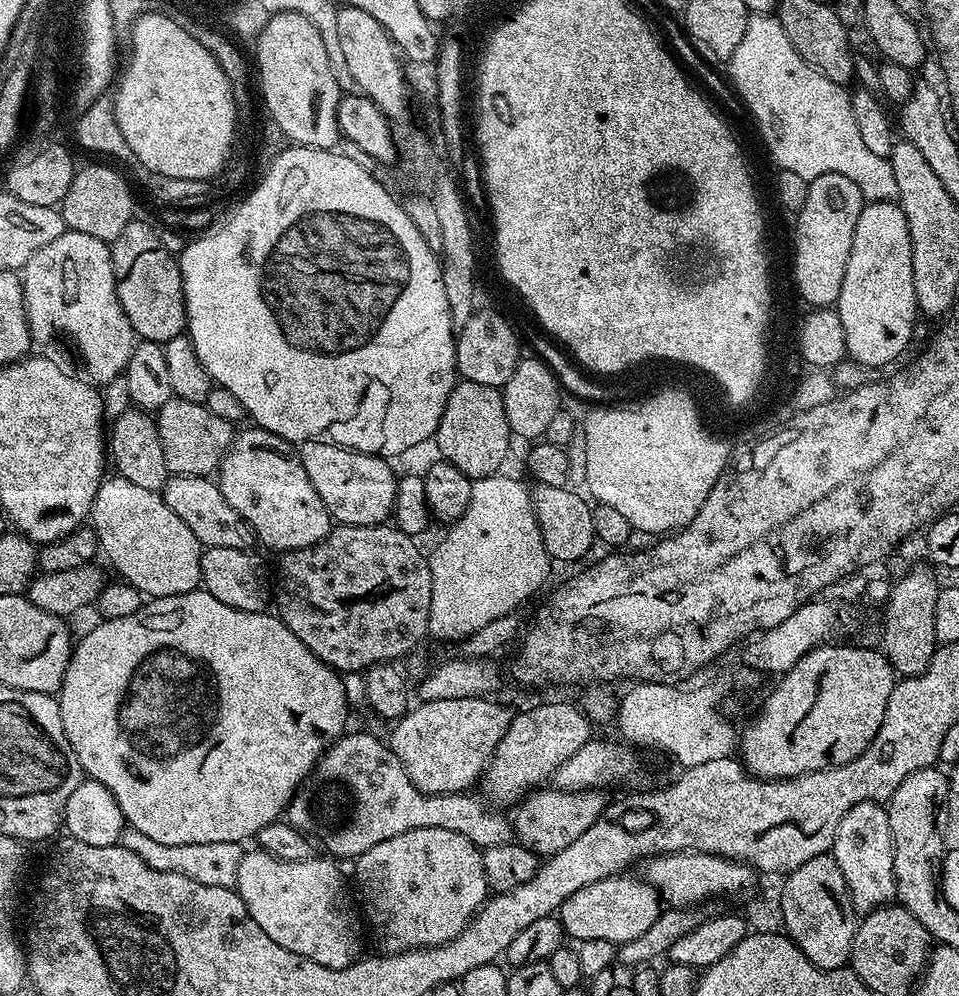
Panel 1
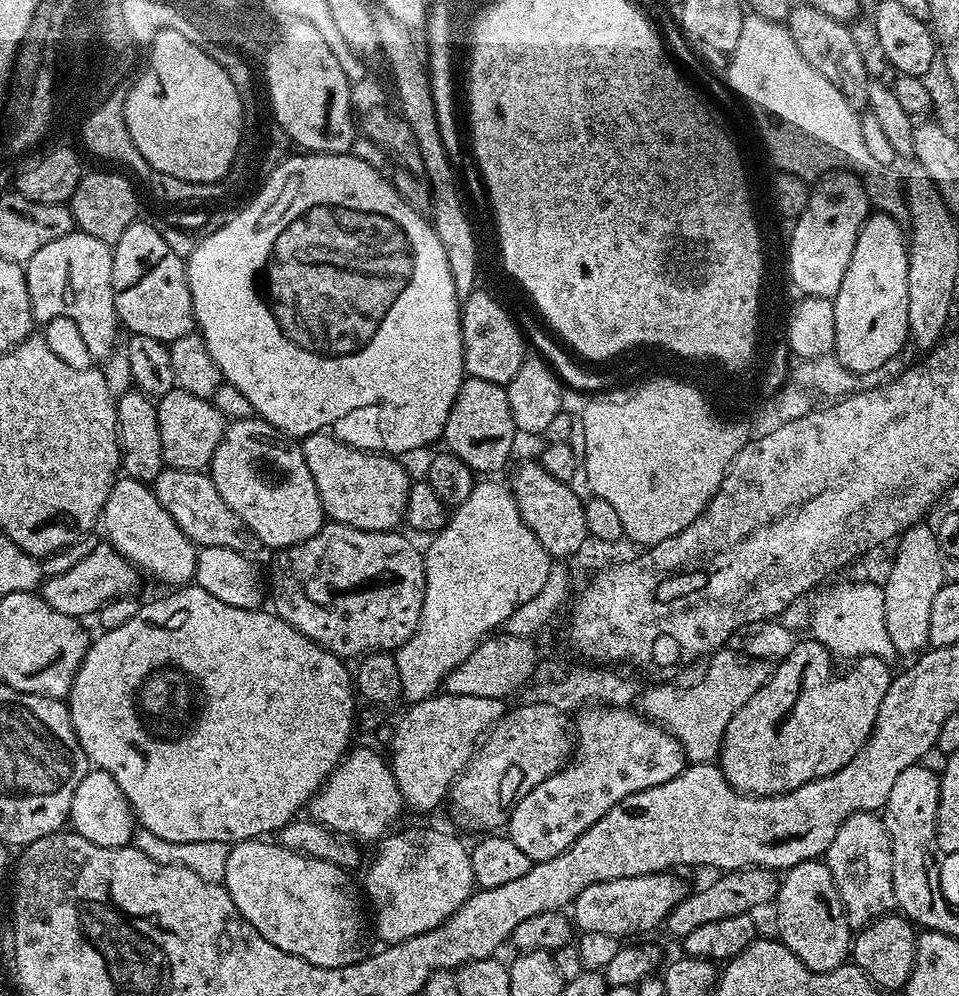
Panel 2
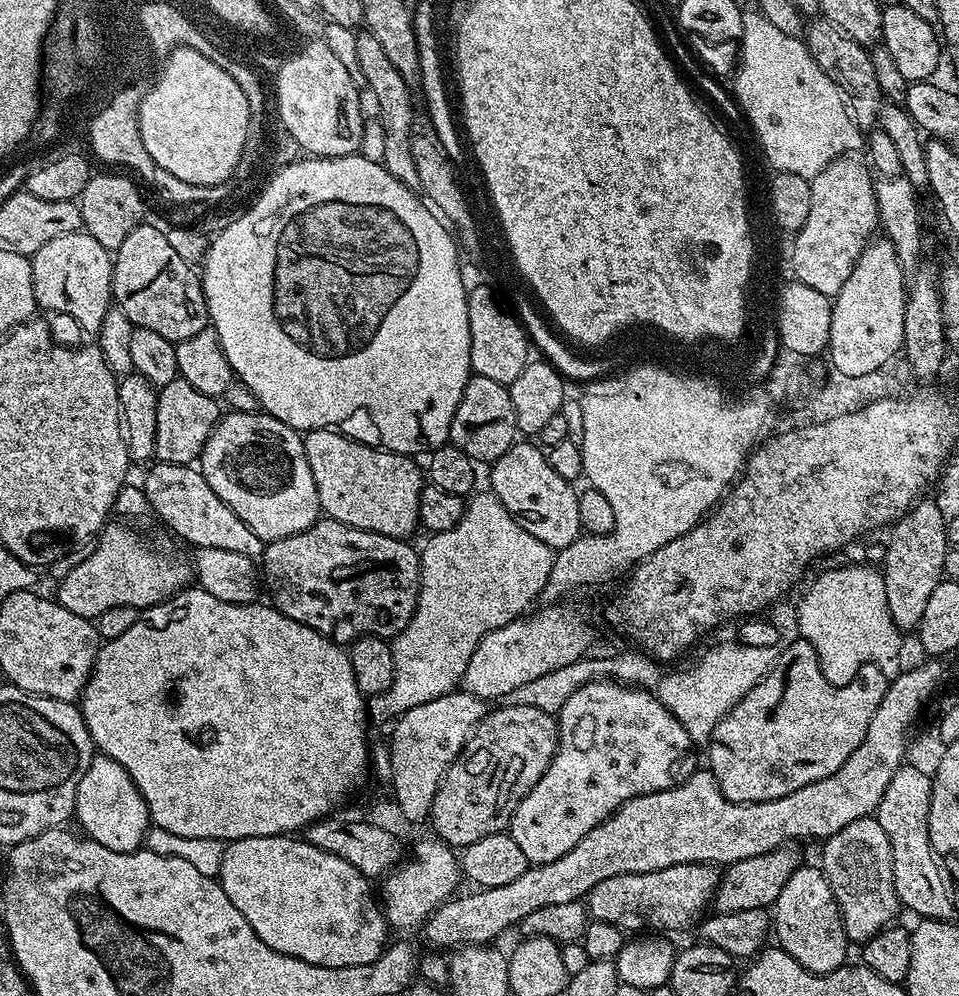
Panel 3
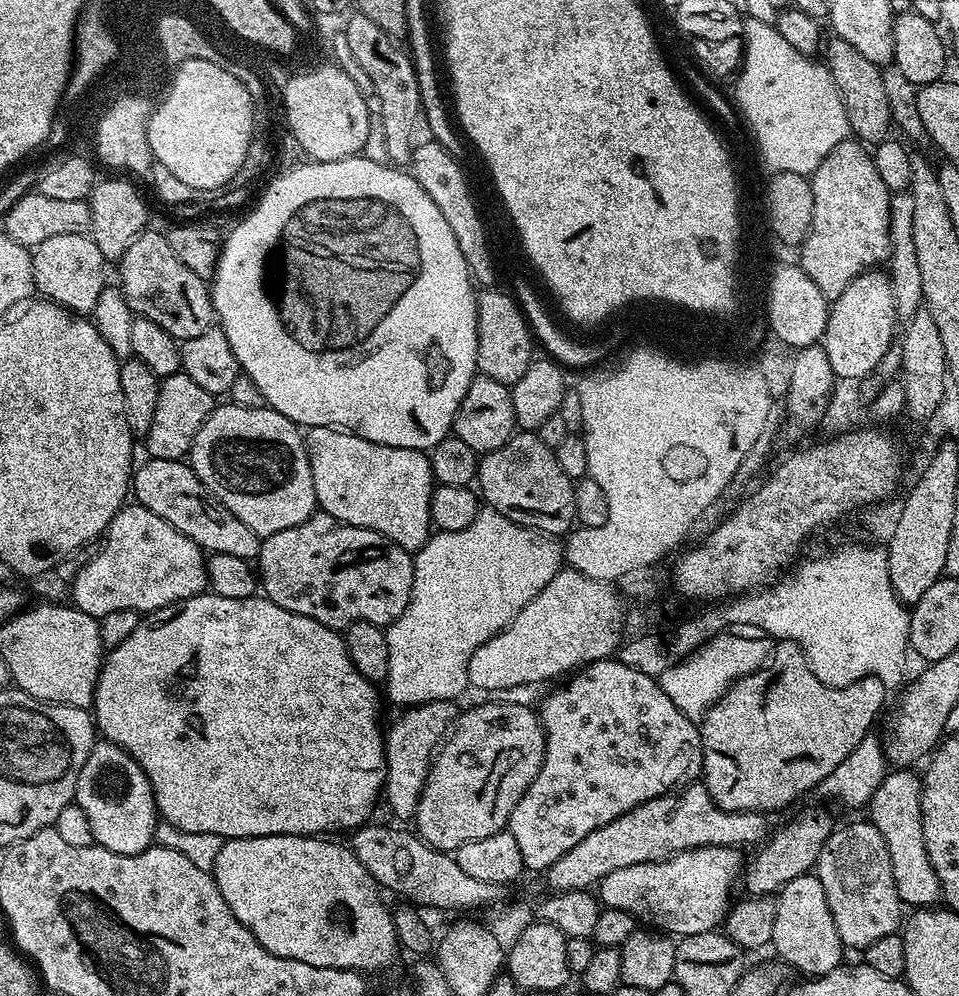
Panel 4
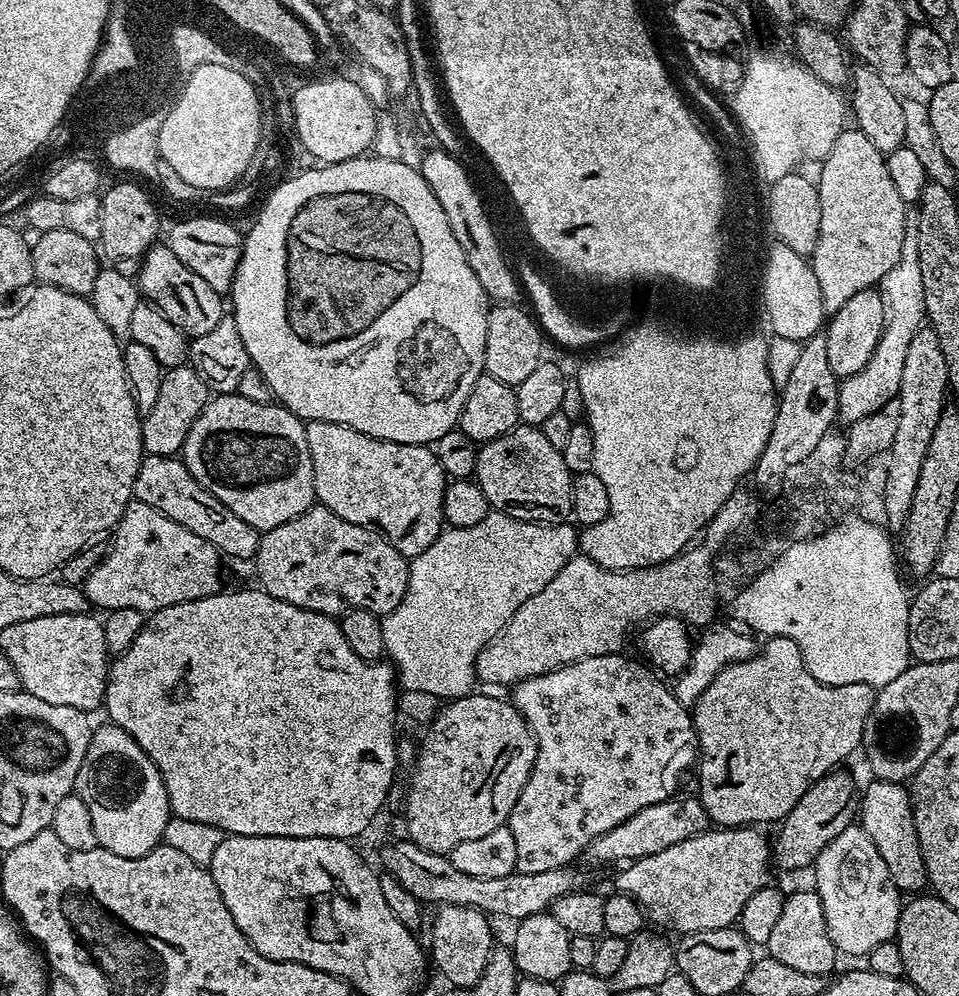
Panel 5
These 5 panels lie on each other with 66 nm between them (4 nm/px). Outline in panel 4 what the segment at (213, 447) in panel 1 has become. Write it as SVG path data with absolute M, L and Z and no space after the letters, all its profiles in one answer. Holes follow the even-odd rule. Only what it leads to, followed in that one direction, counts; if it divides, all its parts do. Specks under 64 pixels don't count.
M175 372L163 377L158 390L158 406L154 406L154 419L150 421L150 430L142 438L147 455L154 460L184 460L192 450L194 434L202 430L202 422L214 407L213 393L202 390L194 378L183 372Z

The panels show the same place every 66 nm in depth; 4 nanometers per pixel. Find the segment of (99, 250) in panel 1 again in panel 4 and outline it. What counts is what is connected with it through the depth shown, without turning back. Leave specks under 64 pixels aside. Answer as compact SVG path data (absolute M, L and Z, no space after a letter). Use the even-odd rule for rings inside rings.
M58 234L54 238L46 238L46 242L32 252L32 265L36 292L44 295L41 297L45 301L67 308L73 314L90 314L98 302L98 294L102 294L106 286L106 262L91 235Z

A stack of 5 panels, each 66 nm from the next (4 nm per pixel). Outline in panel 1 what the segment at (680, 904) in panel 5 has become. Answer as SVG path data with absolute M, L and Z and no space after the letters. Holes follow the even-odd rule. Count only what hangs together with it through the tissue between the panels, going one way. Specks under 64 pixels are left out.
M621 874L602 878L602 882L590 882L582 890L570 894L562 902L559 918L564 927L565 937L579 942L590 938L599 938L617 946L639 938L658 918L662 911L660 893L643 878L631 880L631 875Z

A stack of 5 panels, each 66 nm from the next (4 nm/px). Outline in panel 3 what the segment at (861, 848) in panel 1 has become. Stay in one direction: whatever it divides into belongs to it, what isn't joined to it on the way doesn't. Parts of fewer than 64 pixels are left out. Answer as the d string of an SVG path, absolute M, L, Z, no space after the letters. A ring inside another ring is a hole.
M867 816L858 822L850 822L850 826L842 826L838 834L823 841L822 847L822 871L826 882L830 882L830 890L834 890L834 898L842 914L842 926L849 941L863 942L874 938L874 934L895 921L892 919L896 911L902 908L894 890L894 866L886 830L882 830L882 826L872 816Z

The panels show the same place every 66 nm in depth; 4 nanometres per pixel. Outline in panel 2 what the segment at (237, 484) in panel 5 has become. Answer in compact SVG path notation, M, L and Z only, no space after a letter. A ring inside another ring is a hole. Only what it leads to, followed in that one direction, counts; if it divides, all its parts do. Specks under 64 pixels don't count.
M265 420L231 421L225 427L222 442L218 442L218 450L214 450L210 475L226 506L242 518L261 545L271 550L306 542L326 523L318 486L314 486L300 444Z

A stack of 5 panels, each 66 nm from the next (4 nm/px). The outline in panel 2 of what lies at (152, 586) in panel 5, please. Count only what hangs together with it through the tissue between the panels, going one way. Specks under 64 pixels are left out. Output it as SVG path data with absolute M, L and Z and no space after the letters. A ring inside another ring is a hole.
M98 542L73 569L63 574L47 577L40 588L40 595L60 614L81 619L88 613L99 612L110 600L133 595L137 590L139 573L135 566L117 553L108 542Z

